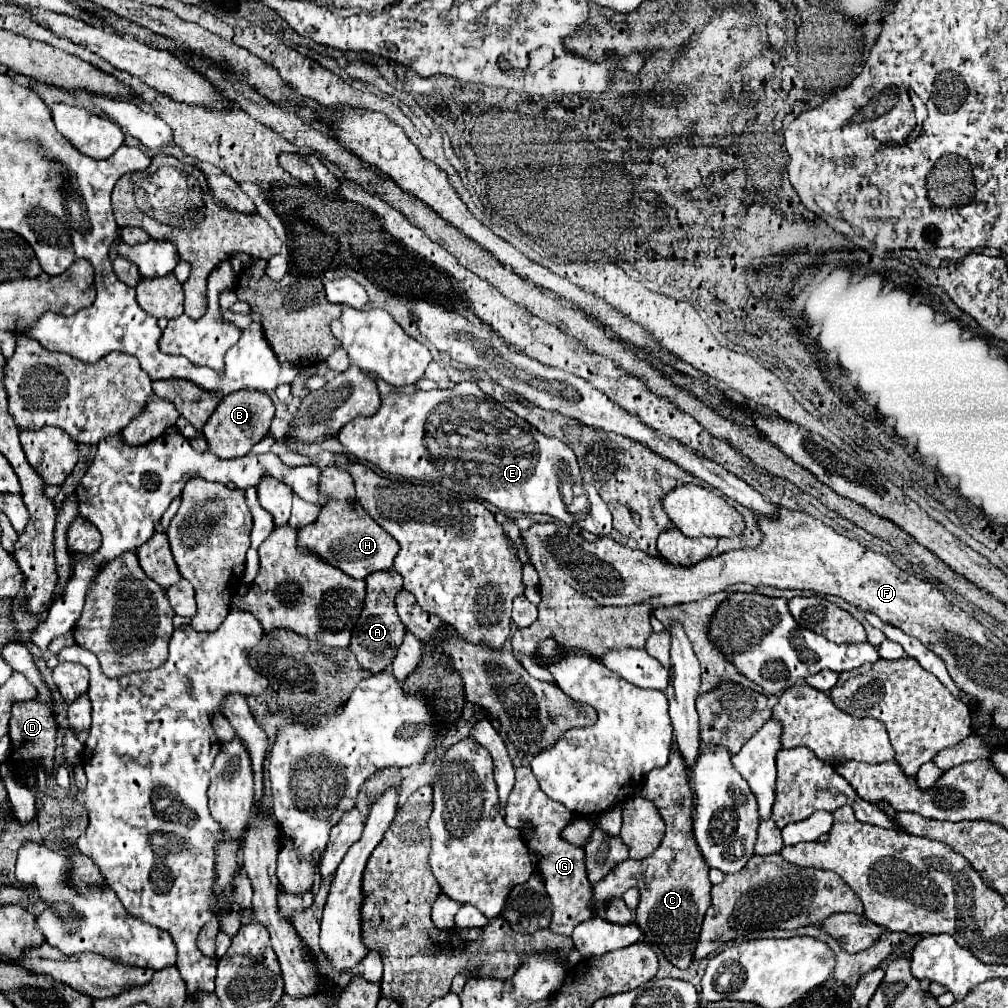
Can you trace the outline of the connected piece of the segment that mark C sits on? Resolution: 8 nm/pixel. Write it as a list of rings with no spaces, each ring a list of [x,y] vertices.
[[[675,741],[671,746],[671,754],[669,757],[669,764],[665,768],[657,768],[657,770],[651,770],[639,792],[639,796],[645,796],[647,800],[651,800],[661,818],[665,820],[665,836],[661,840],[661,844],[657,846],[657,850],[647,856],[647,858],[641,858],[641,860],[633,860],[633,858],[627,858],[623,860],[621,864],[617,864],[617,868],[613,868],[601,882],[597,882],[593,886],[593,898],[595,898],[595,914],[599,914],[601,910],[601,900],[609,900],[609,896],[621,896],[625,890],[629,890],[631,886],[635,886],[639,890],[639,906],[635,910],[635,920],[639,922],[639,926],[643,928],[643,942],[647,944],[657,944],[663,954],[667,956],[667,960],[677,966],[677,968],[689,968],[689,964],[693,962],[693,952],[695,952],[695,946],[697,946],[697,940],[699,940],[699,932],[701,932],[701,922],[703,922],[703,916],[711,904],[711,882],[709,882],[709,866],[705,864],[695,840],[693,840],[693,832],[691,832],[691,812],[689,808],[693,806],[693,792],[689,788],[689,771],[687,770],[683,758],[679,754],[679,749]]]

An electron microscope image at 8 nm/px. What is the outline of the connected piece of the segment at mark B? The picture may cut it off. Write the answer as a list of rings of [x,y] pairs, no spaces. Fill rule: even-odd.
[[[237,390],[233,394],[227,394],[219,402],[217,410],[207,420],[207,424],[203,426],[203,436],[207,440],[209,452],[213,452],[217,458],[239,458],[249,454],[253,444],[261,442],[267,436],[273,416],[275,416],[275,406],[271,398],[263,392]]]

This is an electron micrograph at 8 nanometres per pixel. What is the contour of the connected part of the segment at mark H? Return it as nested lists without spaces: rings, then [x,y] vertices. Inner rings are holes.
[[[331,500],[325,504],[313,524],[307,524],[297,530],[297,548],[309,550],[319,556],[325,564],[339,568],[347,576],[367,578],[377,570],[389,570],[393,558],[399,552],[399,544],[389,536],[369,514],[357,504],[357,500]]]

